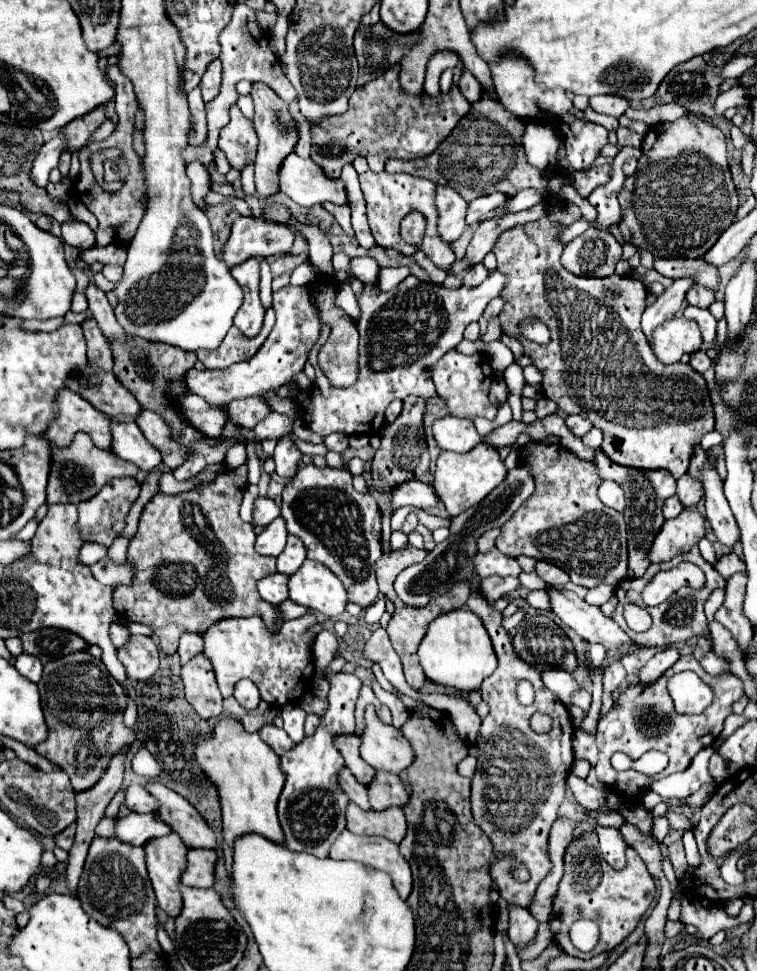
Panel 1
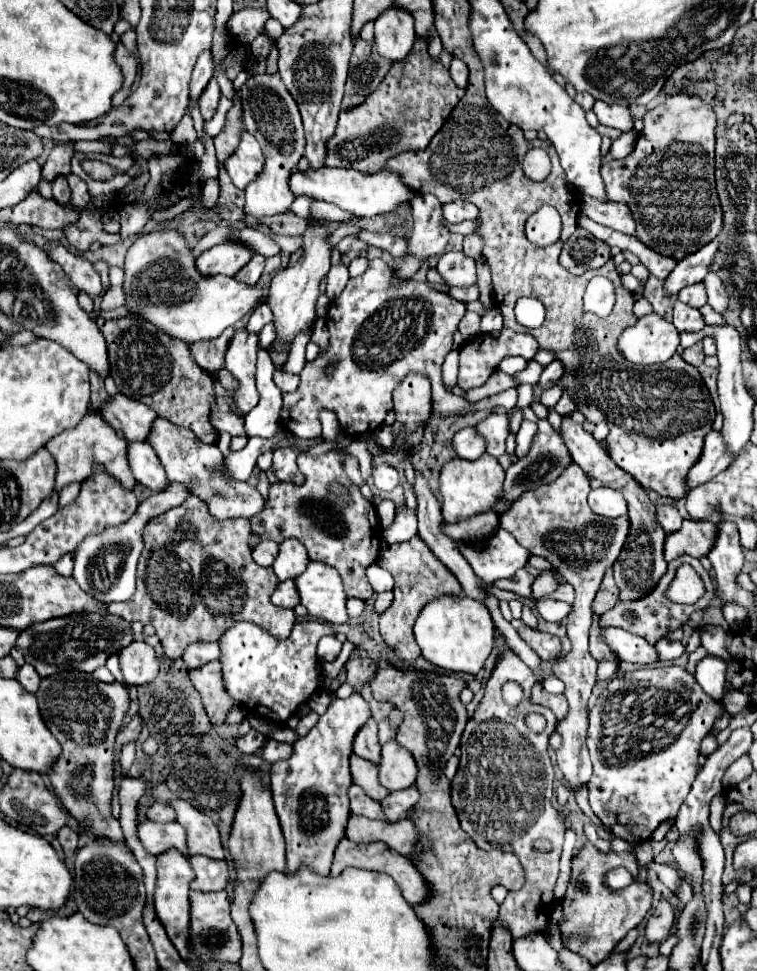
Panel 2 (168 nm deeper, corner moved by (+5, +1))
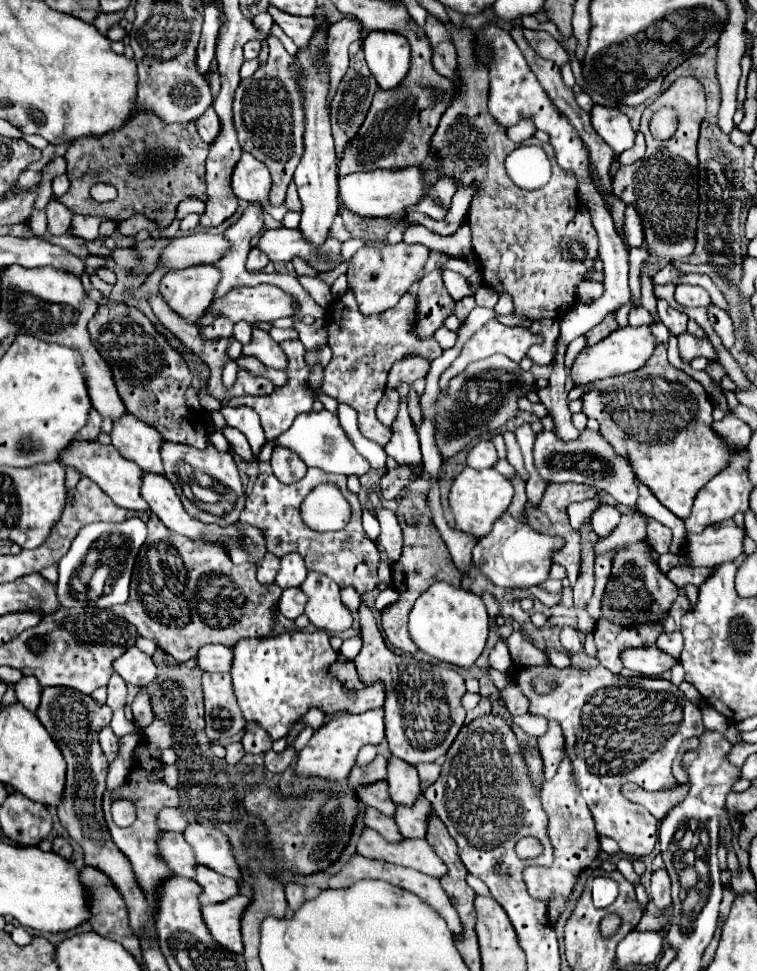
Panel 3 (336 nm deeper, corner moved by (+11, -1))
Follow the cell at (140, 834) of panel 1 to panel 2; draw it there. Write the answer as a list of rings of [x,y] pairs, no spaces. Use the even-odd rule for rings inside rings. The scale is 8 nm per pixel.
[[[144,820],[138,824],[138,836],[144,848],[154,856],[176,848],[186,858],[190,858],[188,848],[186,848],[186,830],[178,822],[158,824],[152,820]]]

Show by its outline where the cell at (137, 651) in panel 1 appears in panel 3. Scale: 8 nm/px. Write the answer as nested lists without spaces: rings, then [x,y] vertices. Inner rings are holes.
[[[136,646],[128,648],[120,658],[114,660],[114,670],[134,686],[148,686],[156,676],[156,666],[150,656],[140,652]]]

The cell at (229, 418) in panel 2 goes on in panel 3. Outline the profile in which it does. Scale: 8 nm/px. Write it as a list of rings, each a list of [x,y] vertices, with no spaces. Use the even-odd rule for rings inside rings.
[[[224,426],[224,428],[222,428],[222,434],[228,438],[230,450],[232,450],[236,456],[240,456],[240,458],[244,458],[244,460],[252,460],[252,450],[248,448],[248,440],[246,440],[246,436],[244,436],[242,432],[238,432],[236,428]]]

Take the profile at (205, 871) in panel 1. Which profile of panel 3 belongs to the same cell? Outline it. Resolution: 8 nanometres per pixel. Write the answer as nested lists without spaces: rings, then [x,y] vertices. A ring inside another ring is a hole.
[[[202,864],[196,866],[196,882],[202,886],[202,894],[198,896],[200,904],[222,902],[238,892],[236,880],[216,874],[214,870],[210,870],[208,866],[202,866]]]

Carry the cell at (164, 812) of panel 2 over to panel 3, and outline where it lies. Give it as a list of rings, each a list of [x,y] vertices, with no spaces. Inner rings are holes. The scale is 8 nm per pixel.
[[[162,808],[160,816],[156,816],[156,822],[160,830],[174,830],[174,832],[184,832],[188,824],[188,820],[176,808]]]

